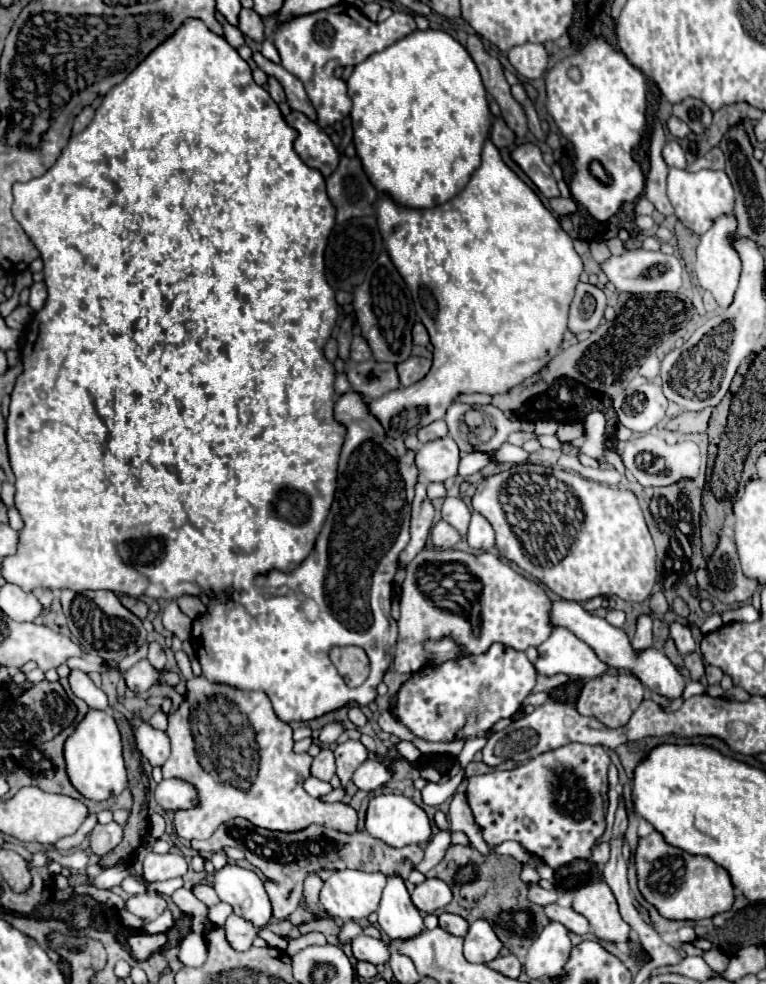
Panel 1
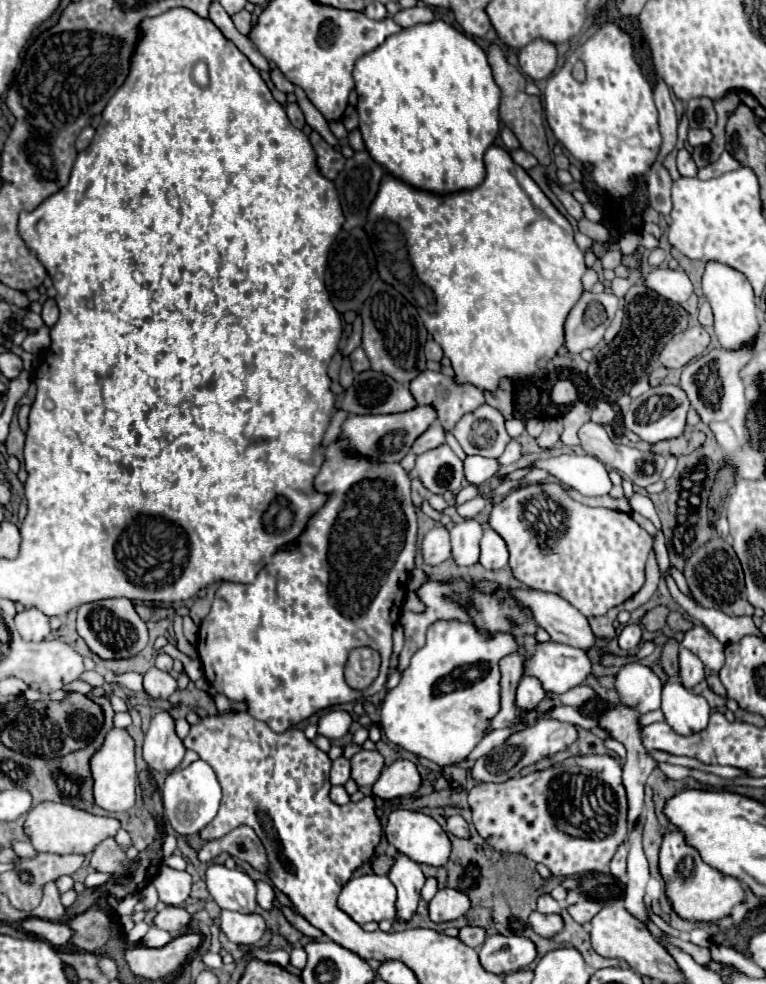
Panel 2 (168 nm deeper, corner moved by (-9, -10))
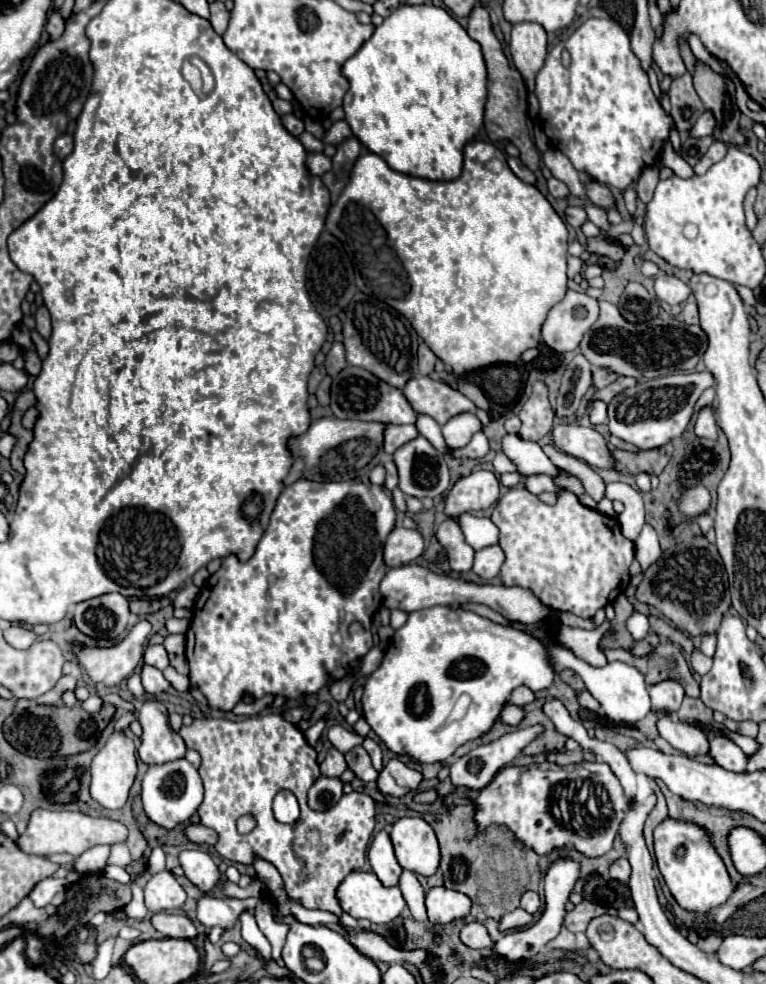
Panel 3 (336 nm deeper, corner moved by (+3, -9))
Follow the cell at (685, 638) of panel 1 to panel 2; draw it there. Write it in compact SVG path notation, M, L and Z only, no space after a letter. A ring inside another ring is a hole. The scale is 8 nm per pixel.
M680 648L680 682L686 688L692 688L694 684L698 684L702 680L704 680L702 660L694 652L690 652L686 648Z

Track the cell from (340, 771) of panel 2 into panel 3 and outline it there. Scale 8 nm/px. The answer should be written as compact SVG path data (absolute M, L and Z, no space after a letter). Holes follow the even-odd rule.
M330 749L328 755L326 755L326 759L320 763L320 771L326 777L340 777L346 771L344 755L340 751L336 751L336 749Z

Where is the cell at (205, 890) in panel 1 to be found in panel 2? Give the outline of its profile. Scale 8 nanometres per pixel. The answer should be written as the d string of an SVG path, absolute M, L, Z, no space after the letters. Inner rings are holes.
M222 910L220 930L238 946L254 946L264 936L266 924L260 914L240 914L232 910Z

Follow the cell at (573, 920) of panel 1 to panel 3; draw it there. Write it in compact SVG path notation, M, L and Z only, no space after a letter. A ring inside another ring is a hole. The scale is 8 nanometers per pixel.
M514 909L514 911L506 913L506 915L502 915L498 929L500 929L500 931L520 929L520 927L528 927L528 925L532 925L532 921L534 921L534 917L532 917L530 913L526 913L524 909Z

